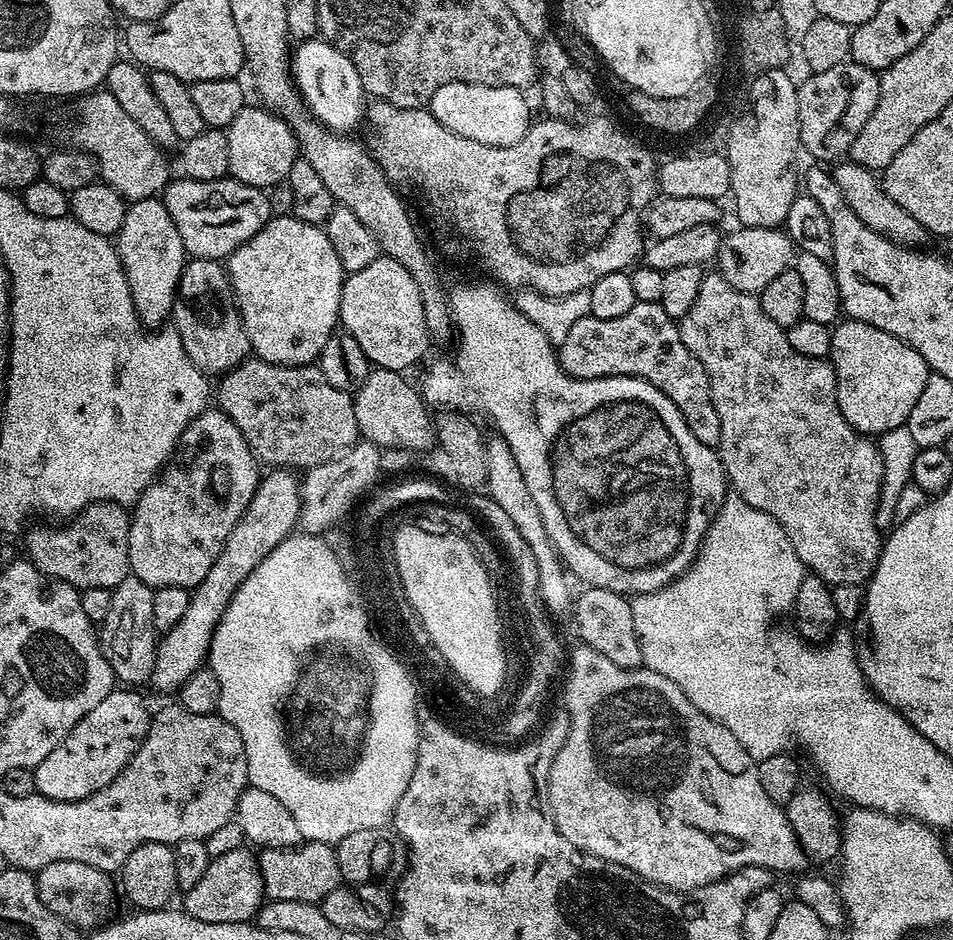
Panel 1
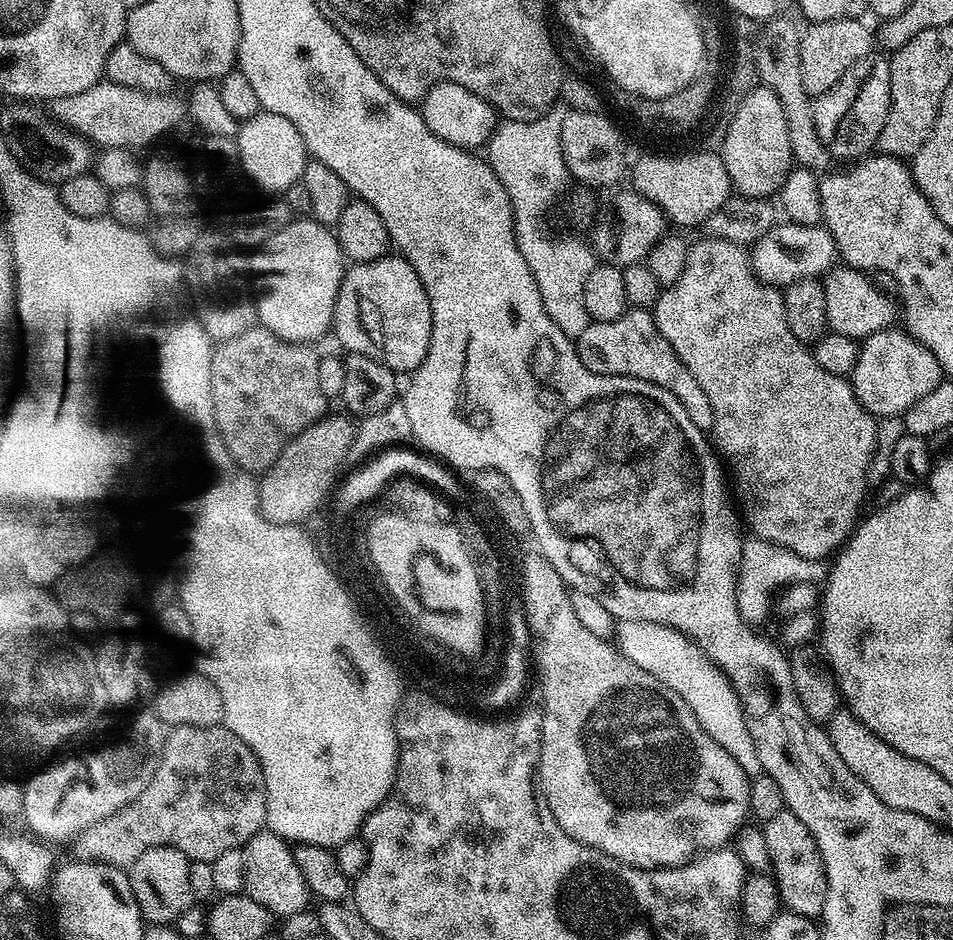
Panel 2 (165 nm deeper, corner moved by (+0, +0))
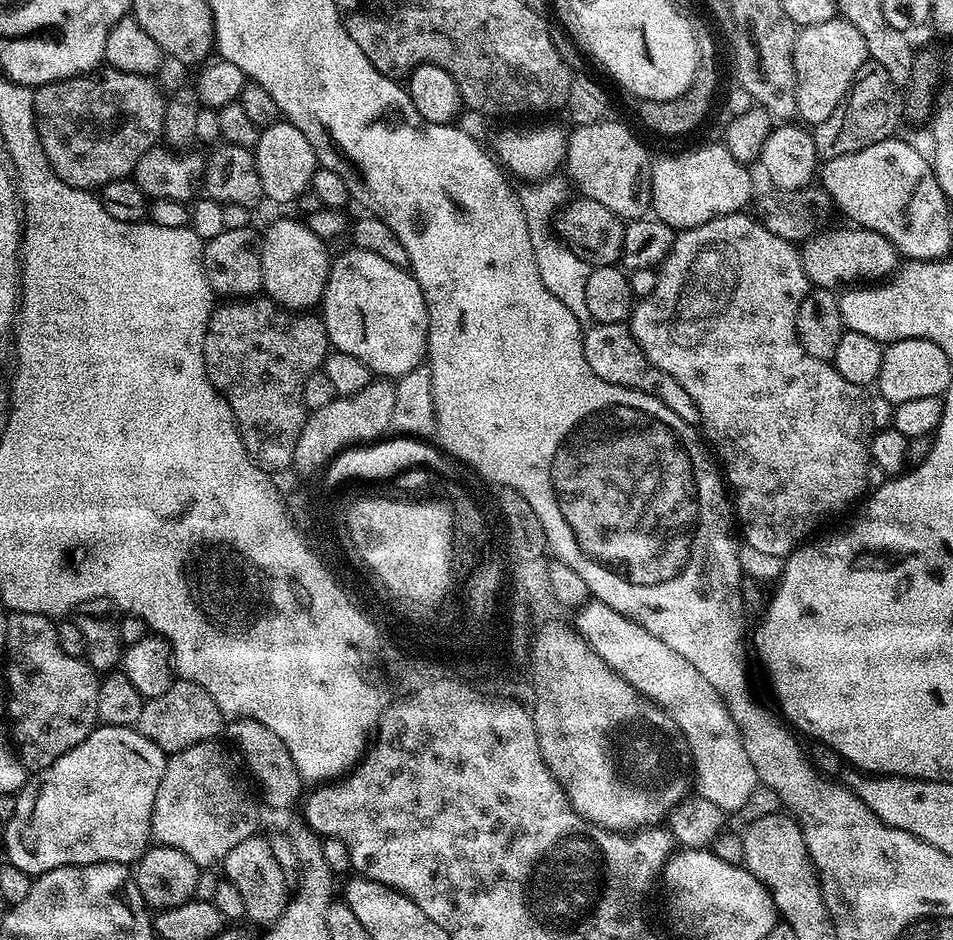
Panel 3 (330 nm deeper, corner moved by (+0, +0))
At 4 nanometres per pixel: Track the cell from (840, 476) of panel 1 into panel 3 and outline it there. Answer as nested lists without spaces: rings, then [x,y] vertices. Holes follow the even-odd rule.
[[[735,212],[729,216],[719,216],[702,226],[694,226],[676,232],[676,240],[663,264],[659,265],[656,273],[656,285],[651,294],[637,299],[630,317],[630,327],[638,346],[646,354],[648,361],[654,367],[670,374],[678,386],[683,386],[686,394],[694,398],[698,406],[702,432],[710,441],[711,447],[720,451],[724,459],[723,475],[729,489],[736,491],[734,496],[734,512],[738,517],[738,524],[744,527],[743,543],[754,546],[754,550],[762,550],[762,554],[774,554],[781,558],[788,557],[795,548],[809,539],[808,536],[827,516],[843,510],[847,504],[852,504],[860,495],[865,495],[868,488],[866,470],[870,463],[868,445],[872,439],[874,428],[869,412],[869,397],[865,389],[854,386],[838,374],[827,360],[819,360],[806,350],[802,350],[802,342],[796,333],[796,319],[798,306],[802,306],[802,298],[810,290],[808,275],[804,272],[802,252],[793,241],[778,238],[778,234],[770,234],[766,226],[760,224],[755,215]]]

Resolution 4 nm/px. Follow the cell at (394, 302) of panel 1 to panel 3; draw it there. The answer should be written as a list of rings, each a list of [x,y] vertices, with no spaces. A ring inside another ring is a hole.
[[[355,246],[349,247],[349,249],[349,252],[342,253],[337,260],[335,257],[328,269],[328,285],[324,287],[324,299],[322,301],[322,309],[324,308],[322,319],[328,331],[328,343],[335,351],[354,354],[354,358],[366,362],[366,366],[377,377],[399,378],[404,376],[415,368],[421,367],[425,363],[428,354],[428,311],[426,310],[426,302],[420,284],[408,268],[394,266],[394,262],[386,262],[386,258],[378,258],[378,254],[370,254],[370,250],[362,250]]]

